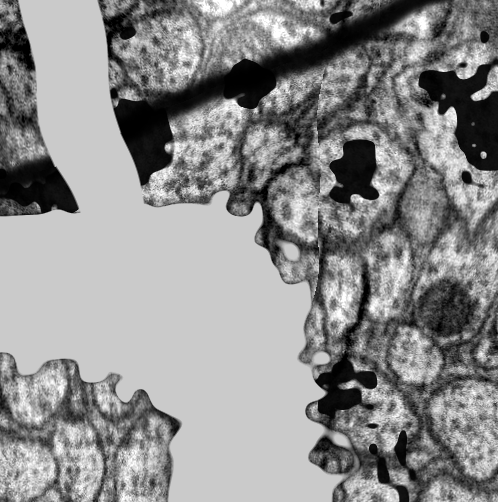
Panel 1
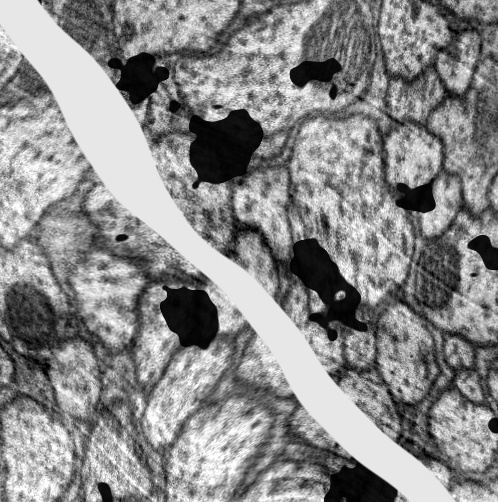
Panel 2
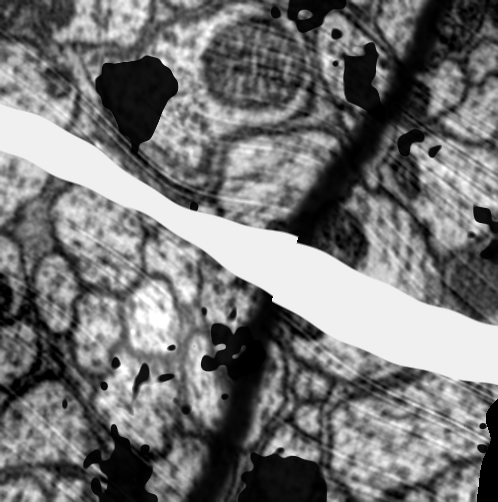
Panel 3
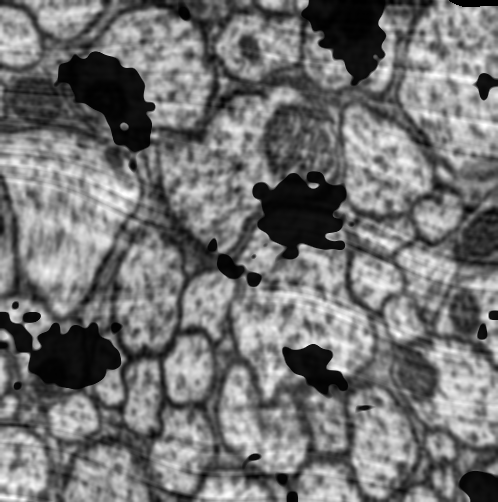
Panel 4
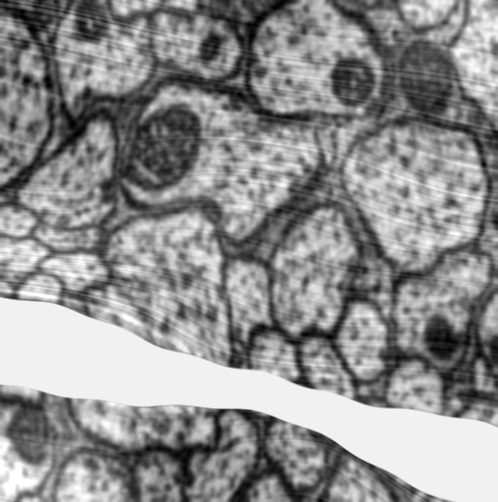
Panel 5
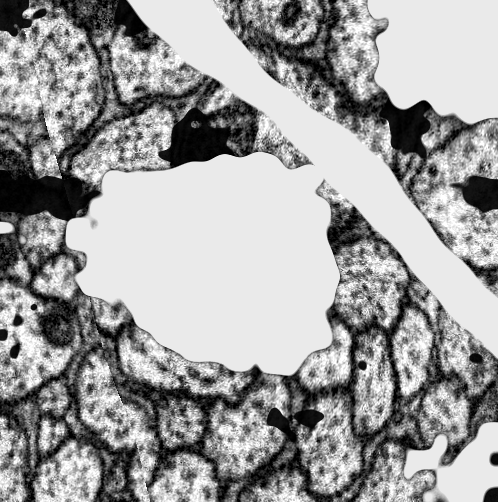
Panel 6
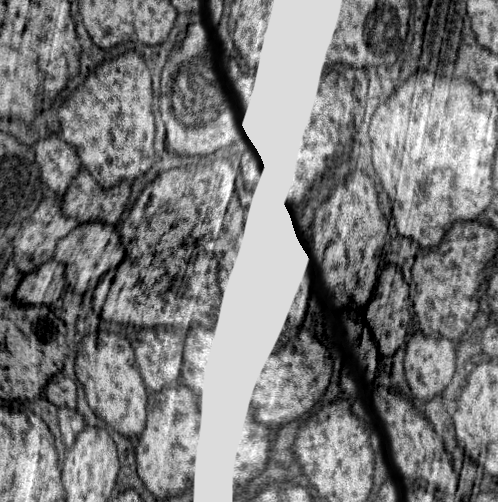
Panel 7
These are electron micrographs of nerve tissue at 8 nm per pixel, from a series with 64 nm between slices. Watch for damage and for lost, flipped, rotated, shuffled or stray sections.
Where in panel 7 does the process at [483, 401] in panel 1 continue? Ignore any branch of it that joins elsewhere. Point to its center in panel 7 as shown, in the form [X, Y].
[494, 427]

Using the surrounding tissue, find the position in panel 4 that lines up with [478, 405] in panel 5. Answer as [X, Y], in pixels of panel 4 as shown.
[16, 429]

